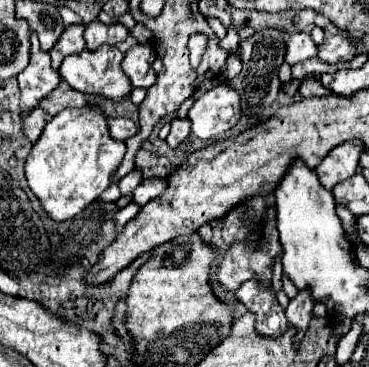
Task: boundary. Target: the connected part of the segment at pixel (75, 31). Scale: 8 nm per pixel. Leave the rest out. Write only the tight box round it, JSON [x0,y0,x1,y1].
[49,23,85,69]

